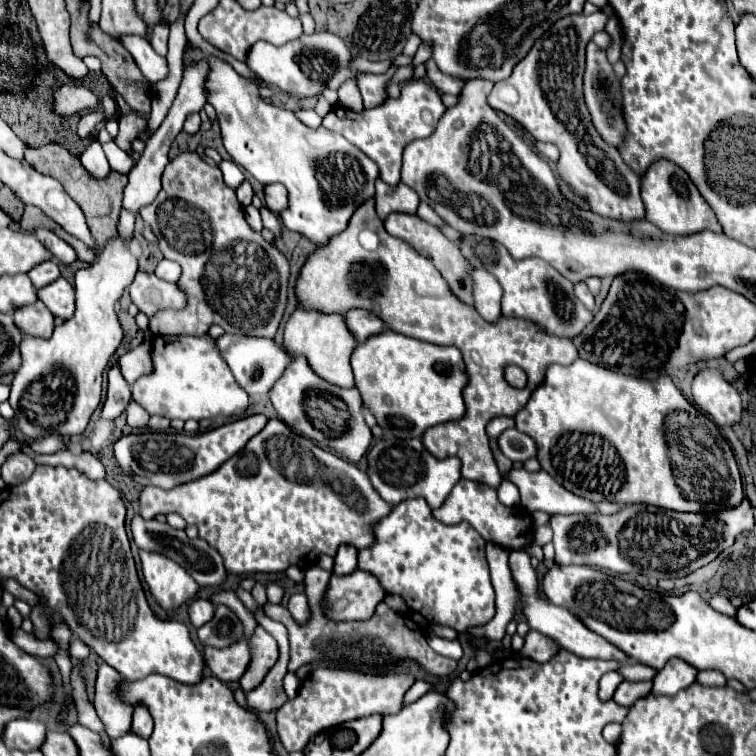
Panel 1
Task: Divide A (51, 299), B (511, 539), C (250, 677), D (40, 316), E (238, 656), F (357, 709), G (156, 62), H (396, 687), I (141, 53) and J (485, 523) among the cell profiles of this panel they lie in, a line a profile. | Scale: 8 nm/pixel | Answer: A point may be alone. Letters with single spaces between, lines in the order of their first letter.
A
B J
C
D
E
F H
G I

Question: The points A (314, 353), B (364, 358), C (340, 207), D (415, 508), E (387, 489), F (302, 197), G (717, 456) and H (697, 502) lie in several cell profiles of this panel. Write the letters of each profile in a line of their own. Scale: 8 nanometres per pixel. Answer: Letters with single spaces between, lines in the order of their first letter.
A
B
C F
D
E
G H

